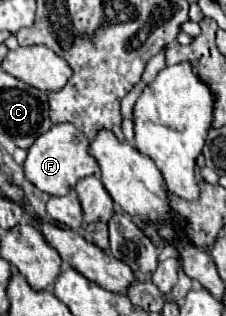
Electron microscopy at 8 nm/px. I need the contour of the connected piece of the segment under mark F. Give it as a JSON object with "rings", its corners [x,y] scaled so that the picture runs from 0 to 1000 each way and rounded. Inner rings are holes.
{"rings":[[[305,386],[243,392],[243,399],[226,399],[217,418],[181,424],[128,468],[102,532],[111,532],[111,563],[217,620],[279,620],[358,563],[438,544],[438,519],[420,513],[420,500],[394,481],[385,430],[350,405],[314,399]]]}

